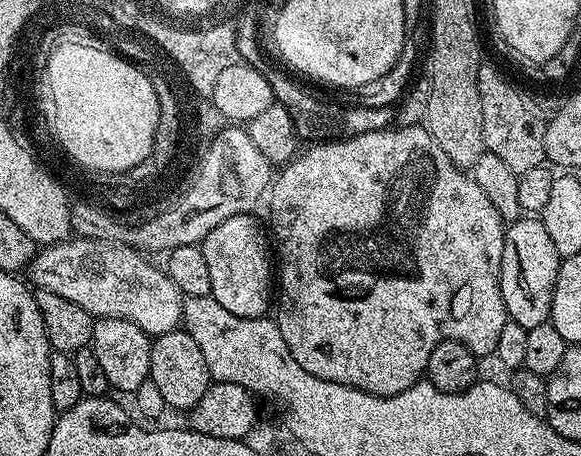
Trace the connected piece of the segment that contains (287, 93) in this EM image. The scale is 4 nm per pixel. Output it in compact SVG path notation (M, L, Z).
M284 68L268 70L265 73L267 83L271 83L276 104L281 105L291 115L291 123L295 123L298 138L305 143L324 143L326 141L346 141L359 135L367 135L371 131L390 128L395 121L395 113L385 105L377 105L372 109L369 105L340 105L329 97L320 97L300 85L300 80L292 81Z

